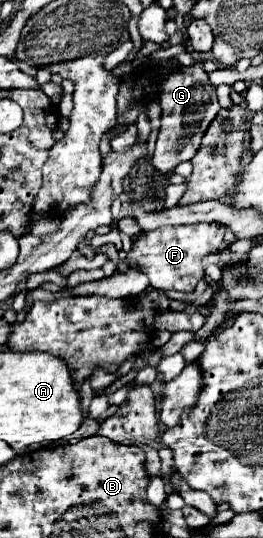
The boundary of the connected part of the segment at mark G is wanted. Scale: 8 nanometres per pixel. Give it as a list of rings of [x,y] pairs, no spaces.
[[[197,61],[193,67],[187,67],[183,73],[171,73],[163,79],[161,91],[159,91],[159,103],[163,109],[161,117],[161,131],[157,137],[157,147],[151,157],[153,167],[157,169],[159,177],[173,173],[173,169],[195,157],[197,149],[201,147],[201,139],[211,125],[211,121],[219,113],[219,101],[215,87],[209,83],[207,73],[201,69],[203,61]]]

